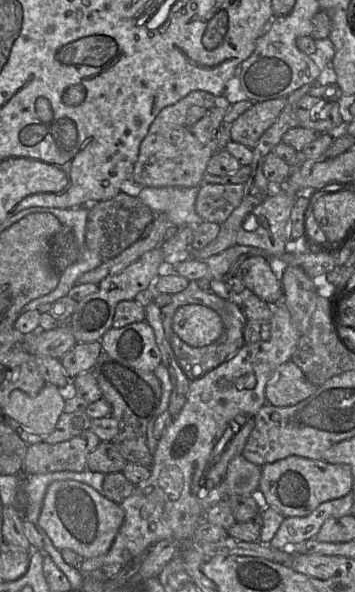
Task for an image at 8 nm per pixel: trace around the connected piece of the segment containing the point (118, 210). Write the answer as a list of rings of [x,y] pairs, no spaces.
[[[120,192],[115,197],[92,204],[86,224],[86,245],[102,257],[112,259],[138,241],[155,213],[136,195]]]

